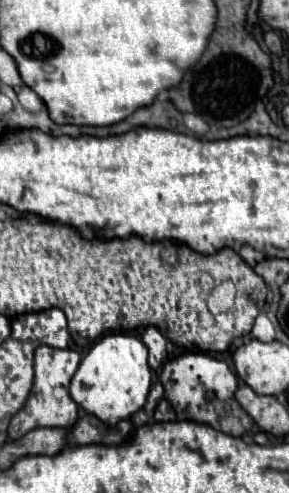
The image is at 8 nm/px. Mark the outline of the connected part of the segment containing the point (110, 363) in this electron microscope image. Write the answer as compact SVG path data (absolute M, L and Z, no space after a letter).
M108 334L100 338L82 358L70 382L70 396L80 408L102 420L106 426L116 426L120 420L130 418L144 408L150 384L152 372L148 366L146 344L136 336Z

